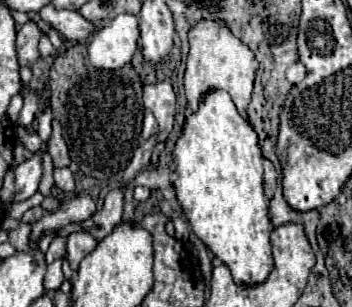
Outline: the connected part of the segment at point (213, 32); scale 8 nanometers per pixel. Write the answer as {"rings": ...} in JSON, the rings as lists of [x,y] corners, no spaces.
{"rings":[[[202,20],[188,32],[188,38],[190,38],[190,54],[188,54],[188,62],[186,62],[184,88],[186,88],[186,98],[188,98],[190,110],[198,112],[202,98],[210,90],[222,88],[232,96],[238,112],[246,114],[248,104],[252,100],[254,76],[258,70],[258,62],[254,58],[254,52],[250,52],[250,48],[246,44],[242,44],[242,40],[238,40],[220,22]]]}

